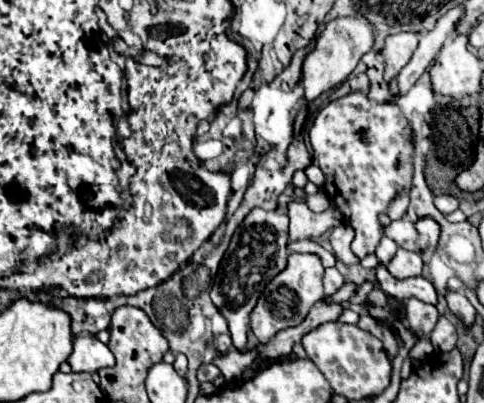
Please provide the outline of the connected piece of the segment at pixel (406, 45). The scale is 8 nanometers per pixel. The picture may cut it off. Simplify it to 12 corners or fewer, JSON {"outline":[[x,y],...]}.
{"outline":[[414,32],[390,34],[382,56],[386,82],[398,76],[418,46]]}

